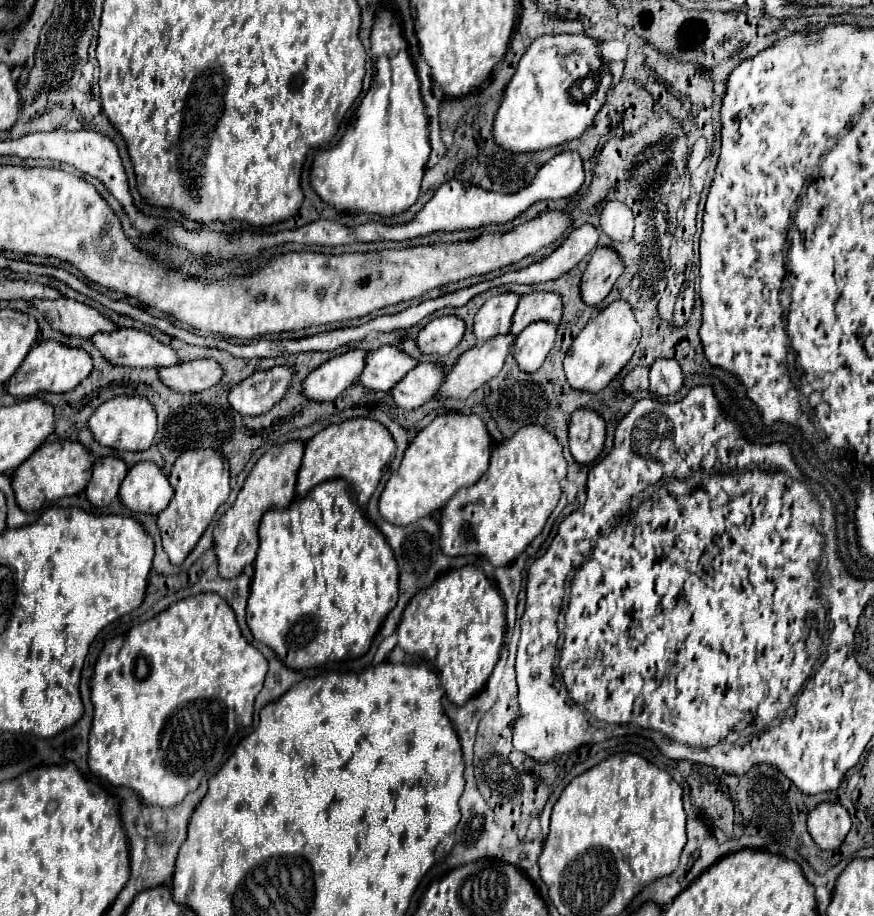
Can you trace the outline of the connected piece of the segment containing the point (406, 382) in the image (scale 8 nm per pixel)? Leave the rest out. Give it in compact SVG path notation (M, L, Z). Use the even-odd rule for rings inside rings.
M419 362L411 372L407 372L403 380L399 380L399 384L395 384L395 388L391 388L389 394L393 396L397 406L413 410L435 396L437 388L443 382L443 376L445 376L443 366Z

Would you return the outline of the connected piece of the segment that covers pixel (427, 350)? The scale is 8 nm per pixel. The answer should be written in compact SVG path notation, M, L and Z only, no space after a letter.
M439 316L425 324L415 342L423 354L447 354L451 352L463 338L465 324L459 316Z

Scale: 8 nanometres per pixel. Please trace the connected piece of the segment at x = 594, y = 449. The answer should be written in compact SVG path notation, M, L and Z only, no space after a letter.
M581 408L571 414L571 424L569 424L569 450L573 458L579 464L589 464L593 462L605 442L605 422L603 418L589 410Z

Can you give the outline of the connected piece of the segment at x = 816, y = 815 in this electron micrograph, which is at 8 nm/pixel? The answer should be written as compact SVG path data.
M823 802L807 818L809 834L821 850L835 850L843 844L847 832L851 830L851 816L845 806Z

